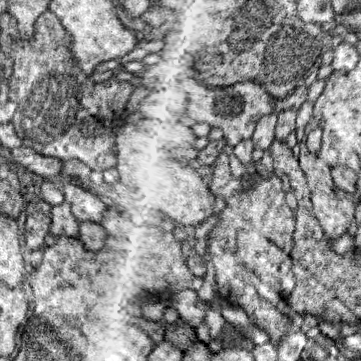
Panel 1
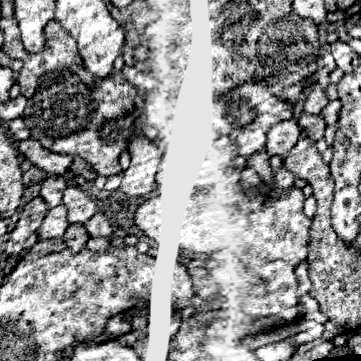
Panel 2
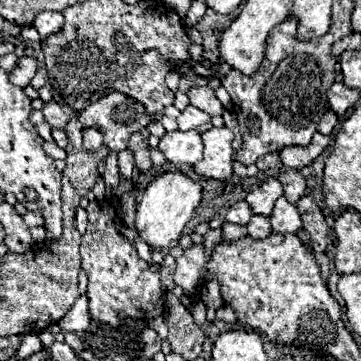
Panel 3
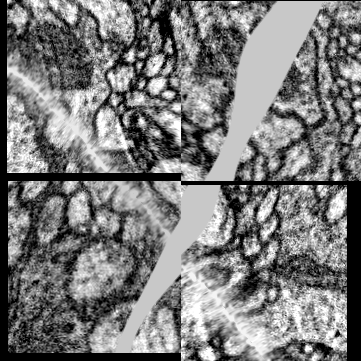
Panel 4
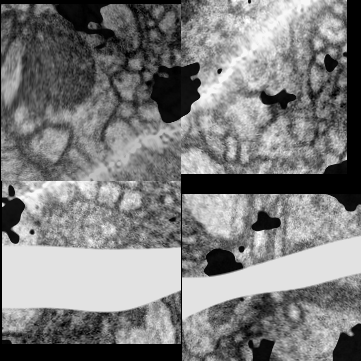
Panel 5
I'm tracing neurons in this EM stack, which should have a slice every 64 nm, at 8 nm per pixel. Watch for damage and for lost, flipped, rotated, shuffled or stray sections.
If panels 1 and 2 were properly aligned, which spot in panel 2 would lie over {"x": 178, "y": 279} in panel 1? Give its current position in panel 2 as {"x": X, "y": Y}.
{"x": 179, "y": 299}

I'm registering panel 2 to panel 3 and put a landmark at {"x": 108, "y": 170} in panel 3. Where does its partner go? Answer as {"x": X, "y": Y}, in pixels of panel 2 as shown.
{"x": 270, "y": 170}

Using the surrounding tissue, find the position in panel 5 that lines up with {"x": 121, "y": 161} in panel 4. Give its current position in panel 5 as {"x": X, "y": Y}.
{"x": 149, "y": 163}

